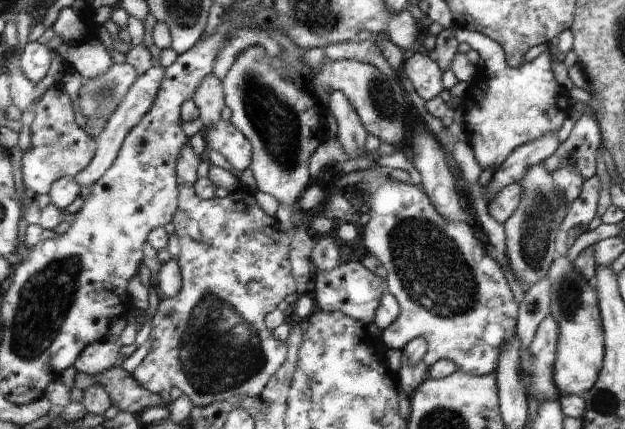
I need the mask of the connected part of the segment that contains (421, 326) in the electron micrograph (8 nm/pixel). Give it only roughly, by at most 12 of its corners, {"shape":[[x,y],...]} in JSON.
{"shape":[[357,170],[401,351],[496,374],[519,307],[466,222]]}

